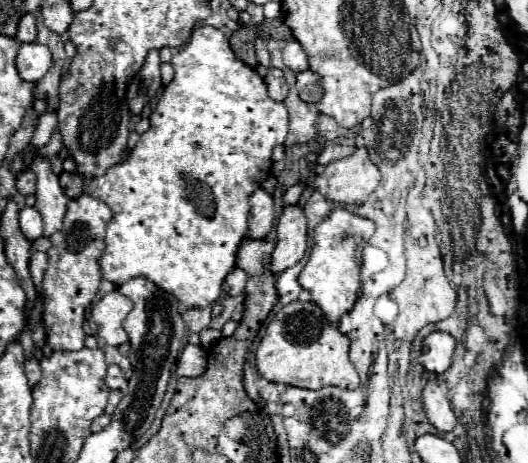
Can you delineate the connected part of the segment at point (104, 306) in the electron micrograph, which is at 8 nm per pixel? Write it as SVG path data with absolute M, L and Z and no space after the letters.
M111 291L105 297L101 297L93 305L93 313L91 313L97 325L97 335L103 337L105 343L113 347L127 343L129 337L123 329L123 321L131 311L133 311L133 301L121 295L119 291Z

